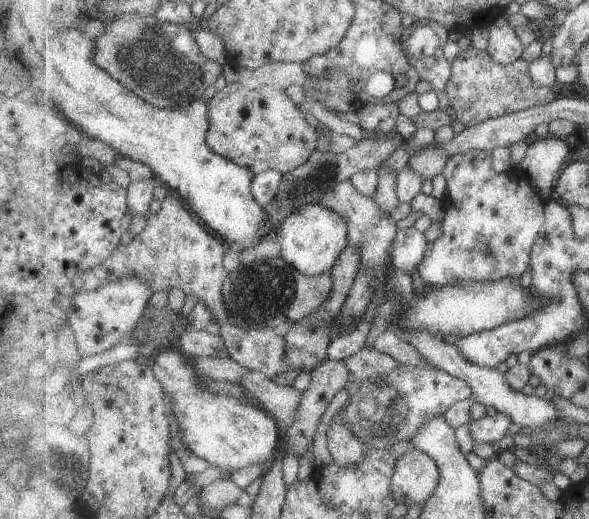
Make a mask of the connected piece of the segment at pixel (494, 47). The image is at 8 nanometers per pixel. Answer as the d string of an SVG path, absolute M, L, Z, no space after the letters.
M493 23L489 26L488 53L494 61L499 64L513 64L523 57L525 51L526 47L519 39L515 28L498 27Z

